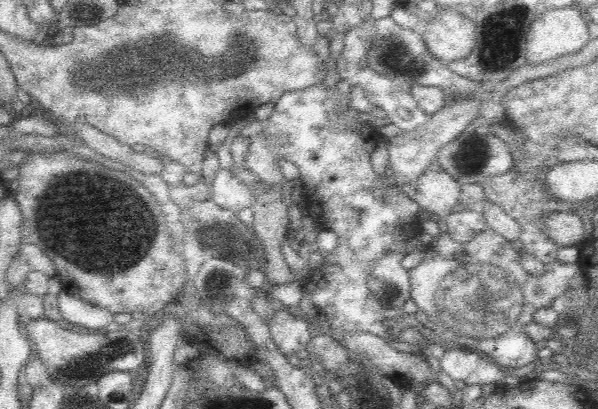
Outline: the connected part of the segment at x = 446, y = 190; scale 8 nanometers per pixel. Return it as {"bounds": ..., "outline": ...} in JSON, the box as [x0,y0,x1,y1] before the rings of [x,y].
{"bounds":[402,166,460,216],"outline":[[[428,166],[420,178],[402,186],[414,202],[418,202],[422,216],[450,216],[454,210],[460,210],[460,182],[454,180],[446,170],[440,166]]]}

